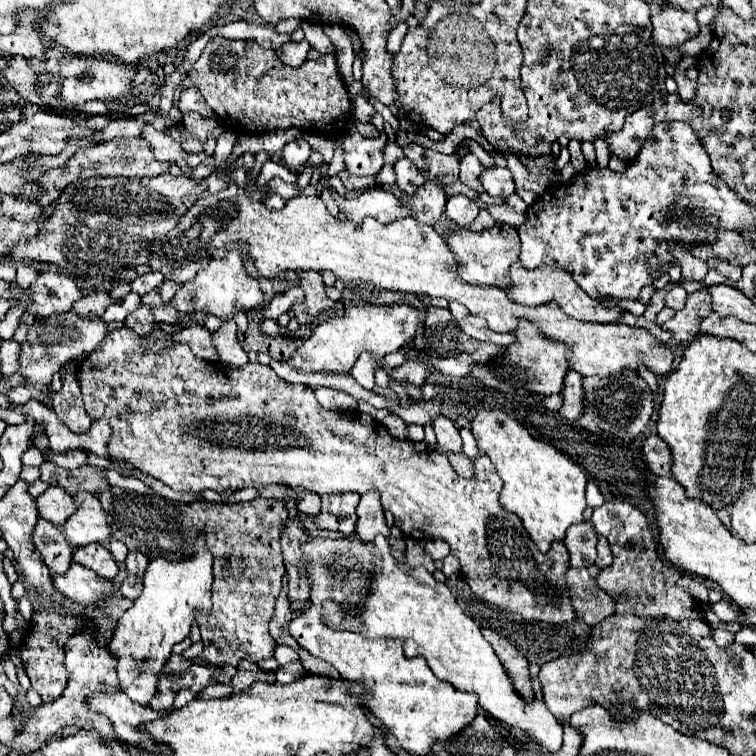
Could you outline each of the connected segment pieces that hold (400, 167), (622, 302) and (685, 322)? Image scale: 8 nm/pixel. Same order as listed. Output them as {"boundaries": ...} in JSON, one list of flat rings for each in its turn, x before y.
{"boundaries":[[[409,158,397,160,393,170,395,170,395,186,399,190,403,190,405,194,409,194,409,196,413,192,417,192,417,188,421,188,425,184,423,174,415,168,415,164]],[[620,299,617,304,626,312,629,311,636,316,641,316,645,311,645,304,637,300]],[[701,290,701,294,691,294,681,312,677,312,671,320,667,320,661,328,669,330,673,340,691,342,699,334,699,322,709,314,709,296]]]}

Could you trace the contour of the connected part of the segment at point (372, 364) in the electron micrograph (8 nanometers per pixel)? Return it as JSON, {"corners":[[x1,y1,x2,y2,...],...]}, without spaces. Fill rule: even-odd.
{"corners":[[361,354,361,358,355,362,351,376,363,386,363,388,373,388,375,386,375,368,377,368,377,358,371,354]]}

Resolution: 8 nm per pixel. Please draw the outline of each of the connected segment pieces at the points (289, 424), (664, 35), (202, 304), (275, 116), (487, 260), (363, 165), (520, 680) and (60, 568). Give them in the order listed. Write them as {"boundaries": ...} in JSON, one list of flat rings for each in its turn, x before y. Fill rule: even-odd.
{"boundaries":[[[119,328,107,334,107,338,103,338,103,342,99,342,99,346,77,366,77,380,81,386,81,396,87,408,87,414,91,416,91,420,99,420,99,418,107,418,109,426,111,426,111,442,109,442,109,458,129,464,133,468,137,468,143,474,149,474,161,482,165,482,167,486,171,486,173,490,183,490,183,492,203,492,203,490,215,490,219,494,223,492,235,492,235,490,243,490,243,488,265,488,271,484,279,484,279,486,287,486,291,490,307,490,311,494,333,494,333,492,357,492,357,494,365,494,367,490,377,490,381,494,381,504,383,510,391,512,395,518,395,526,409,538,421,540,421,538,441,538,449,544,451,554,459,560,461,564,461,574,465,578,465,582,471,586,471,590,481,596,485,602,505,608,505,610,513,610,519,616,523,616,527,622,549,622,549,624,567,624,573,622,575,616,575,608,571,604,569,598,569,586,567,586,567,578,565,572,569,570,569,552,565,548,563,542,555,542,551,546,551,550,547,554,539,552,539,548,533,544,533,540,529,538,529,534,525,532,521,520,503,510,499,504,499,492,503,488,503,482,497,474,497,470,493,468,493,464,489,462,489,458,485,454,479,454,475,458,475,478,473,480,465,480,459,478,457,472,451,468,447,456,441,456,433,450,425,450,425,452,415,452,413,442,411,440,397,440,393,438,385,426,381,426,377,420,373,420,369,414,363,412,335,412,335,410,323,410,323,406,319,406,313,390,309,386,303,384,289,384,285,380,281,380,271,366,263,366,257,360,249,362,243,370,231,370,229,366,223,364,215,364,215,362,207,362,197,358,191,348,187,344,175,344,173,348,167,348,163,352,151,352,145,350,139,344,139,336,129,330,129,328]],[[663,6,653,18,653,38,661,46,675,46,699,34,699,24,693,12,683,12,673,6]],[[229,250,223,258,213,258,205,268,197,272,197,276,191,282,181,284,181,288,175,292,171,300,171,304,181,314,205,310,207,314,213,314,221,320,229,320,237,312,247,312,251,308,257,308,261,302,263,302,263,294,259,290,259,280,251,278,245,272,239,250]],[[215,36,207,42,201,58,193,64,189,72,191,84,201,92,207,104,217,112,221,124,233,132,253,132,265,134,267,130,307,130,310,126,323,128,341,128,345,116,349,114,351,100,347,90,337,74,335,54,323,54,319,60,305,60,301,66,291,68,283,64,275,50,265,50,253,40,229,40,223,36]],[[495,224,493,228,487,228,483,232,471,232,471,230,455,230,449,232,445,238,449,250,455,254,455,262,459,262,459,276,465,282,471,284,483,284,483,286,509,286,509,266,519,260,519,238,517,230,507,224]],[[347,124,343,132,345,168,355,176,373,176,383,168,387,136,373,124]],[[485,628,483,636,493,646,497,658,503,662,503,668,507,670,507,674,509,674,515,690,519,690,519,694,523,694,523,698,527,698,527,702,531,702,533,688,531,688,531,678,529,678,529,662,517,652,517,648,513,648,497,632]],[[39,518,35,532,33,532,33,540,35,540,37,552,43,556,45,564,51,572,63,574,69,570,71,560,73,560,73,548,67,542,67,538,63,538,61,528]]]}

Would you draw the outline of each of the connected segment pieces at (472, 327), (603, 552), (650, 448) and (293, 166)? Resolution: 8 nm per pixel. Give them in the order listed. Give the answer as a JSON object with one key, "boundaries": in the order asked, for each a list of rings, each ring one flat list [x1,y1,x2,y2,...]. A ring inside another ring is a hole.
{"boundaries":[[[467,316,459,322,459,328,469,336,469,338,475,338,475,340,485,340,485,342,493,342,497,346,507,346,511,342,515,342,515,336,511,332,507,334,499,334,499,332,493,332,489,330,487,322,481,320,481,318,475,318,475,316]],[[599,536,599,542,597,542,597,560,595,560,595,564,599,566,599,568,605,568,605,566,609,566,613,562,613,554,611,554,611,550,609,550,609,544,607,544,607,540,603,538,603,536]],[[651,434,641,446,641,462,657,476,671,476,671,450,657,436]],[[295,138,293,142,289,142,285,148,283,148,283,162,287,164,289,170,297,170,301,168,307,158,309,158,309,144,303,140,303,138]]]}

